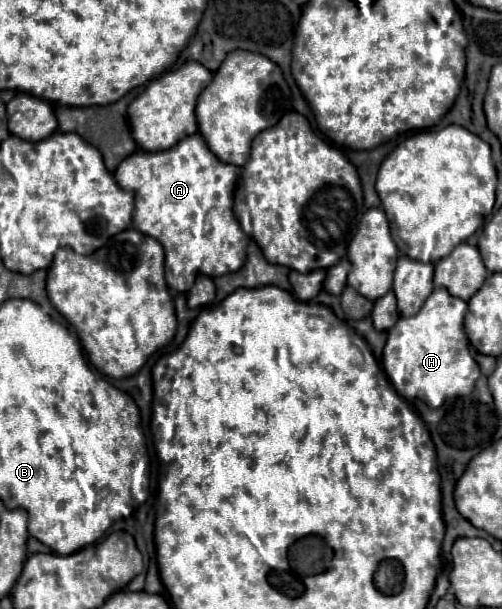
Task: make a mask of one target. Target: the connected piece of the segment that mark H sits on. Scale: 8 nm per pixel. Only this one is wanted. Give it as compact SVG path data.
M435 289L431 297L425 301L425 305L419 309L419 313L411 317L401 317L395 325L395 329L389 331L387 345L383 349L383 369L395 387L395 391L403 399L421 399L429 407L441 407L445 399L451 397L465 397L475 389L475 381L481 375L479 363L469 353L469 339L463 329L467 303L459 297L449 295L447 289Z

